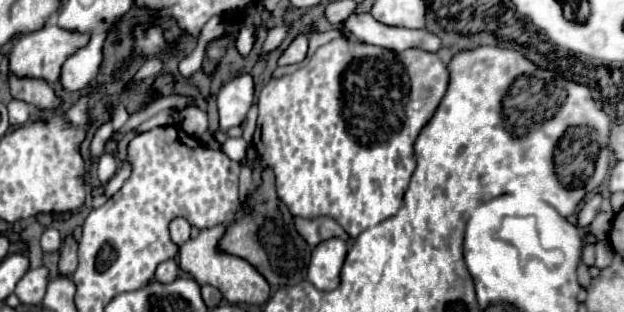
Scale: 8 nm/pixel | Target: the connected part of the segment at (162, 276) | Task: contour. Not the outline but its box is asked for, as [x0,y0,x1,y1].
[156,260,178,284]

